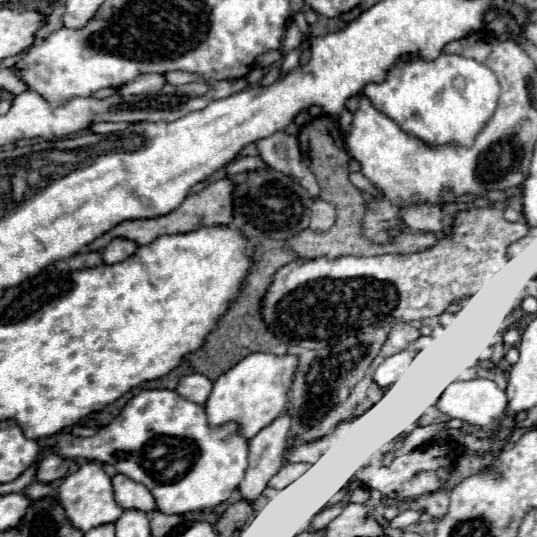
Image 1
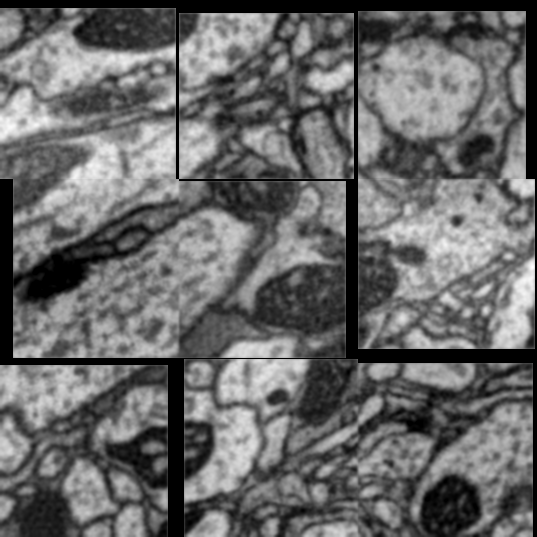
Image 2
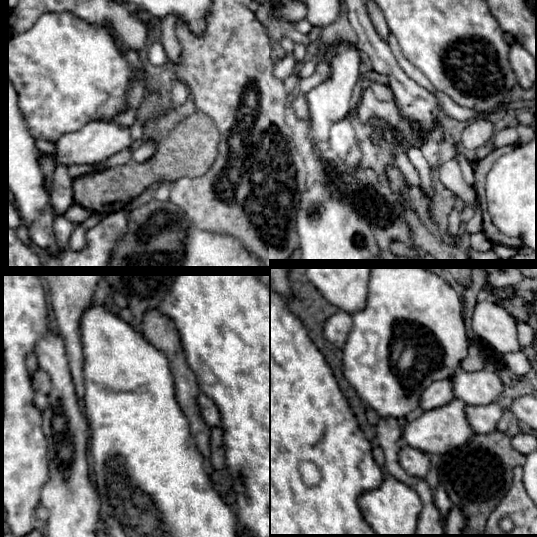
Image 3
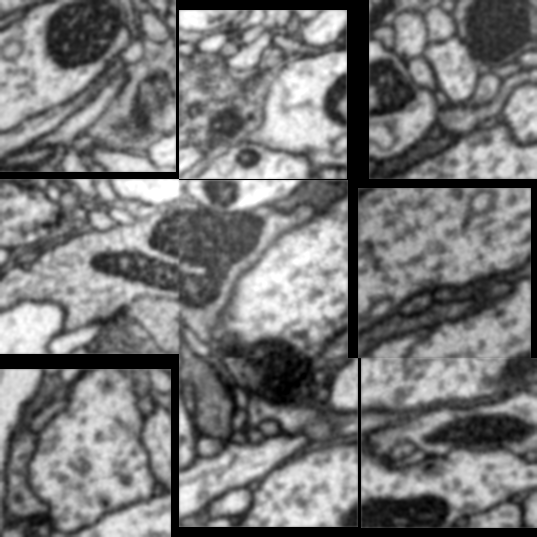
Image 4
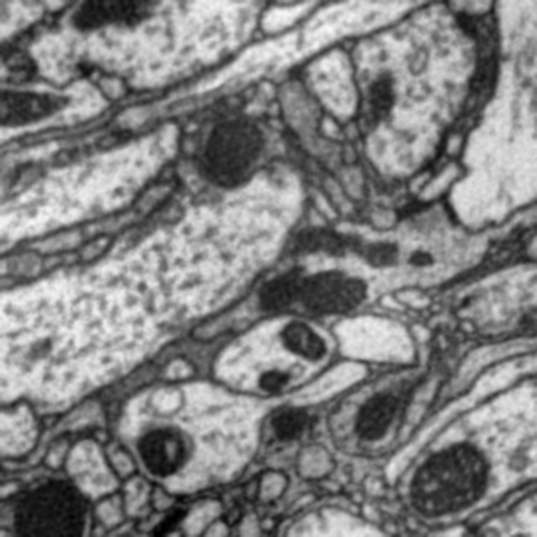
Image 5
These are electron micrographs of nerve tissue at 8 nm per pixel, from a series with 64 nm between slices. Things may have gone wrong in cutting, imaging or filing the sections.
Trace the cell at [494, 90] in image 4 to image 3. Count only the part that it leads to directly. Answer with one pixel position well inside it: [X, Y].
[416, 462]

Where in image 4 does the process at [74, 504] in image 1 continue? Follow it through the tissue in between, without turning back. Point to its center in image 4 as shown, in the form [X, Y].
[455, 69]

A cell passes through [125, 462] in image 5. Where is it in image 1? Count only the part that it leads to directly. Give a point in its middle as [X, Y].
[130, 495]

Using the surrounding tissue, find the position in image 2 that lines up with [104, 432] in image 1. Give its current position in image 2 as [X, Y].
[98, 428]

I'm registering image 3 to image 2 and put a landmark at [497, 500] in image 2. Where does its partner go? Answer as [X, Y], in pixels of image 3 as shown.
[474, 21]

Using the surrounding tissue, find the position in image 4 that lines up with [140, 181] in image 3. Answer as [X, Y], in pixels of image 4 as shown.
[204, 365]

